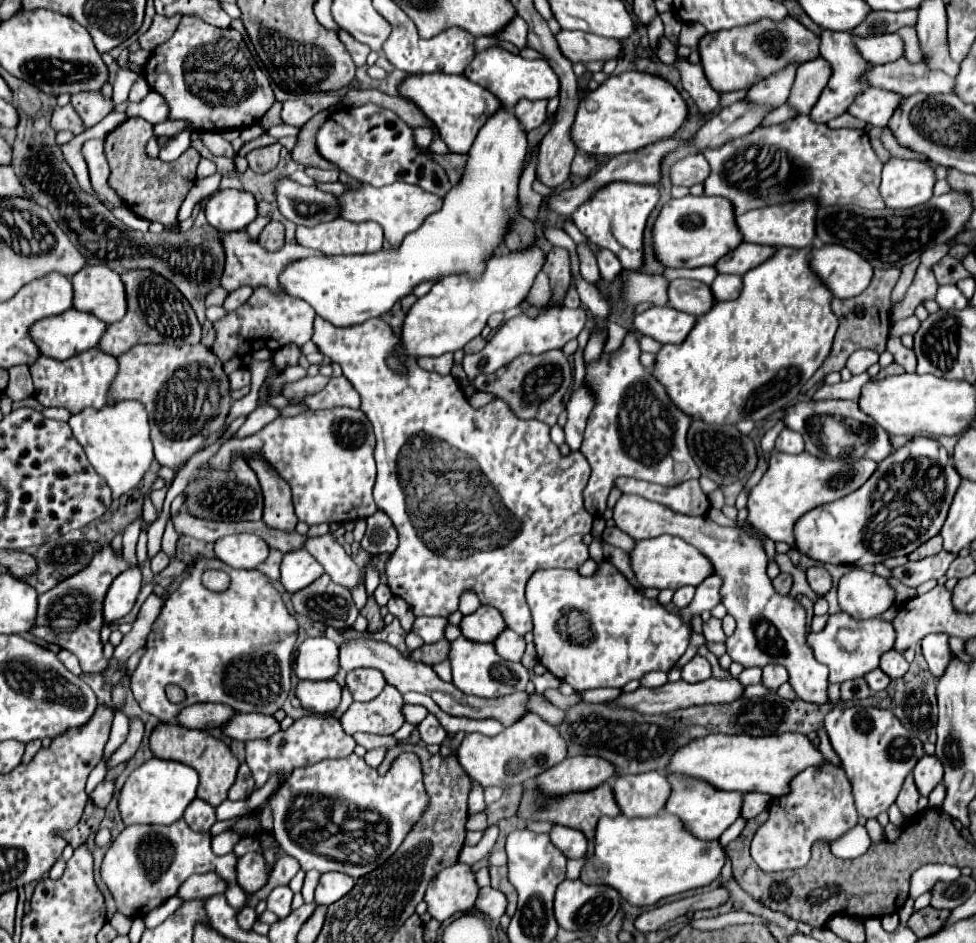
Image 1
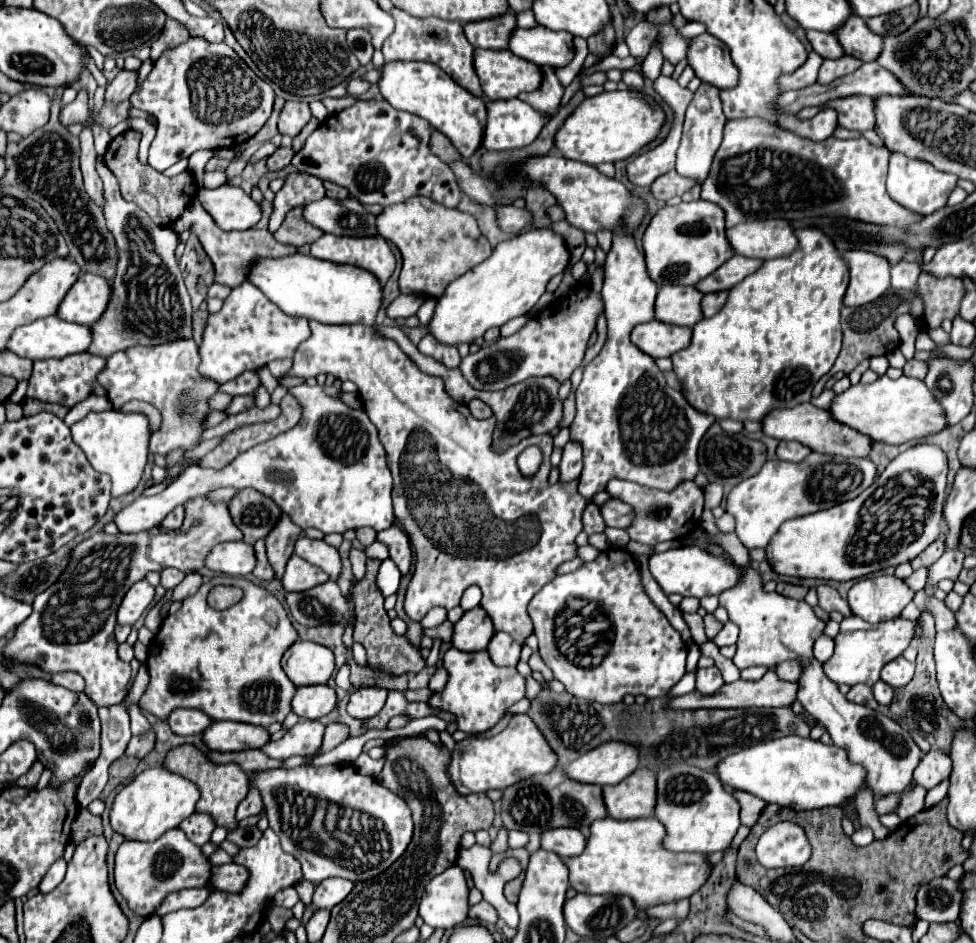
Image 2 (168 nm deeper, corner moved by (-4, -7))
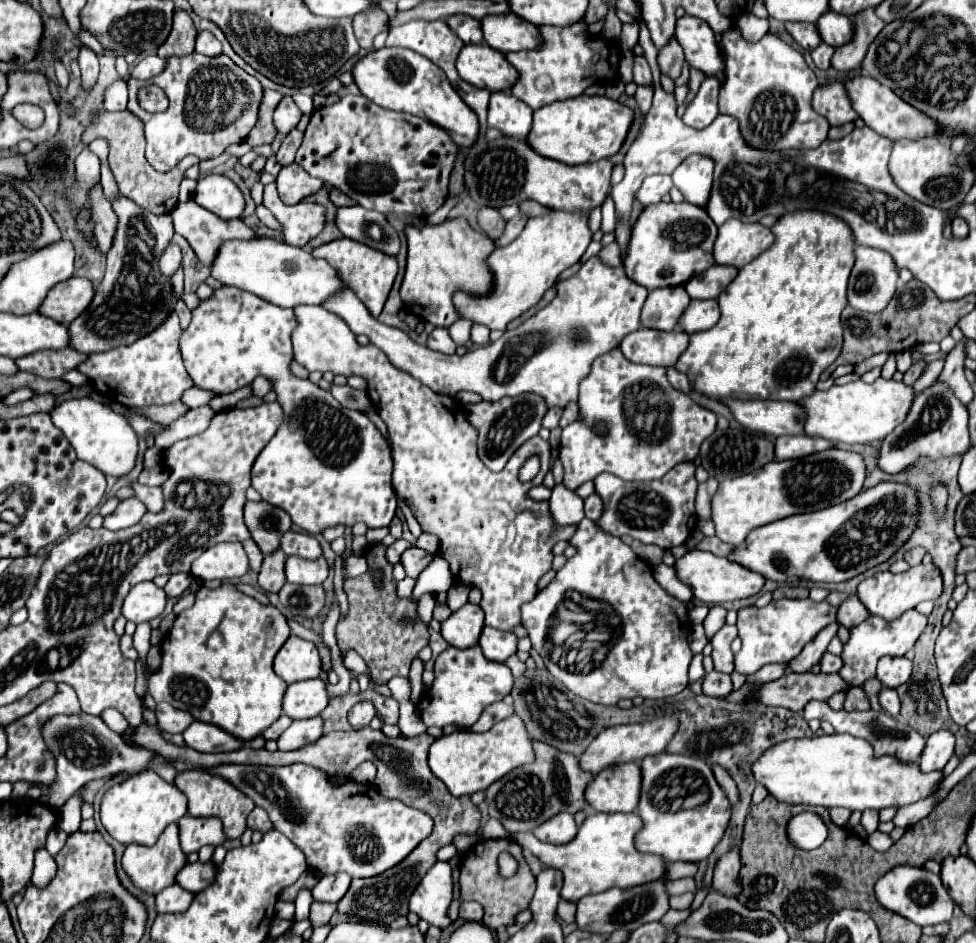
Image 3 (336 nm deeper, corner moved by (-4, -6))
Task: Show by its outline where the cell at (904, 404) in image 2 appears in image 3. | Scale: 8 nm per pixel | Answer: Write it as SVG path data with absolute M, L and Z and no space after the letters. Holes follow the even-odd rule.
M875 379L873 383L853 381L847 385L833 385L827 391L815 391L799 401L805 409L805 433L811 437L823 437L829 441L855 445L883 441L911 411L915 399L913 387L895 379Z

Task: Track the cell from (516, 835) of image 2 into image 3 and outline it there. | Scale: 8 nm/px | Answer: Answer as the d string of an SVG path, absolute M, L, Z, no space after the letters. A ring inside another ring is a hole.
M595 813L595 815L591 815L591 817L585 819L585 823L579 827L577 837L571 843L567 843L567 845L549 845L549 843L543 843L539 839L535 839L533 833L511 835L511 839L515 839L523 849L527 849L533 855L537 855L543 861L543 865L561 869L563 877L565 877L563 889L561 889L561 897L567 899L567 901L579 901L585 895L601 893L601 891L607 891L611 887L627 889L627 887L635 887L635 885L667 879L667 867L665 867L665 859L663 857L637 851L637 847L635 847L635 835L637 835L639 827L643 827L643 821L639 817L635 817L635 813Z

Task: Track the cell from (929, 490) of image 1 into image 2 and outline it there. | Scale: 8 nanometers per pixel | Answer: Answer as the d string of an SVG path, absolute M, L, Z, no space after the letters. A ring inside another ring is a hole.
M917 444L897 456L875 482L857 498L837 504L835 508L787 520L779 526L765 548L767 562L775 574L821 580L855 580L889 566L911 562L943 532L943 502L947 498L947 456L939 446Z

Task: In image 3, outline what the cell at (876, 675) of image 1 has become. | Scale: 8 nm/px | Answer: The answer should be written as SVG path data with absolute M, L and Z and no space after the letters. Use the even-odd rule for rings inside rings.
M883 687L879 691L879 703L881 703L883 711L887 711L889 715L893 715L893 717L899 715L899 697L897 697L897 691L895 689Z

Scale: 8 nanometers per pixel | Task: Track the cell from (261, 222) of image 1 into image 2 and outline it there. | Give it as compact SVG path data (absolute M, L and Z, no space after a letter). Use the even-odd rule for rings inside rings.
M291 172L291 174L287 174L283 188L275 194L269 232L279 230L285 214L291 208L321 200L323 196L325 196L325 188L323 188L323 182L317 176L311 176L307 172Z

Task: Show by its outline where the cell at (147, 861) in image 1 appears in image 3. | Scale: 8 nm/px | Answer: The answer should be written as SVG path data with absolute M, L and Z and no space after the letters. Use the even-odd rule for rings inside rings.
M171 823L159 837L159 841L153 847L145 847L145 845L127 845L125 853L123 853L123 869L129 875L131 883L135 887L139 887L143 893L149 895L157 895L159 891L163 891L165 887L175 883L175 875L183 869L183 863L187 863L187 855L183 853L183 849L179 847L179 829L177 823Z

